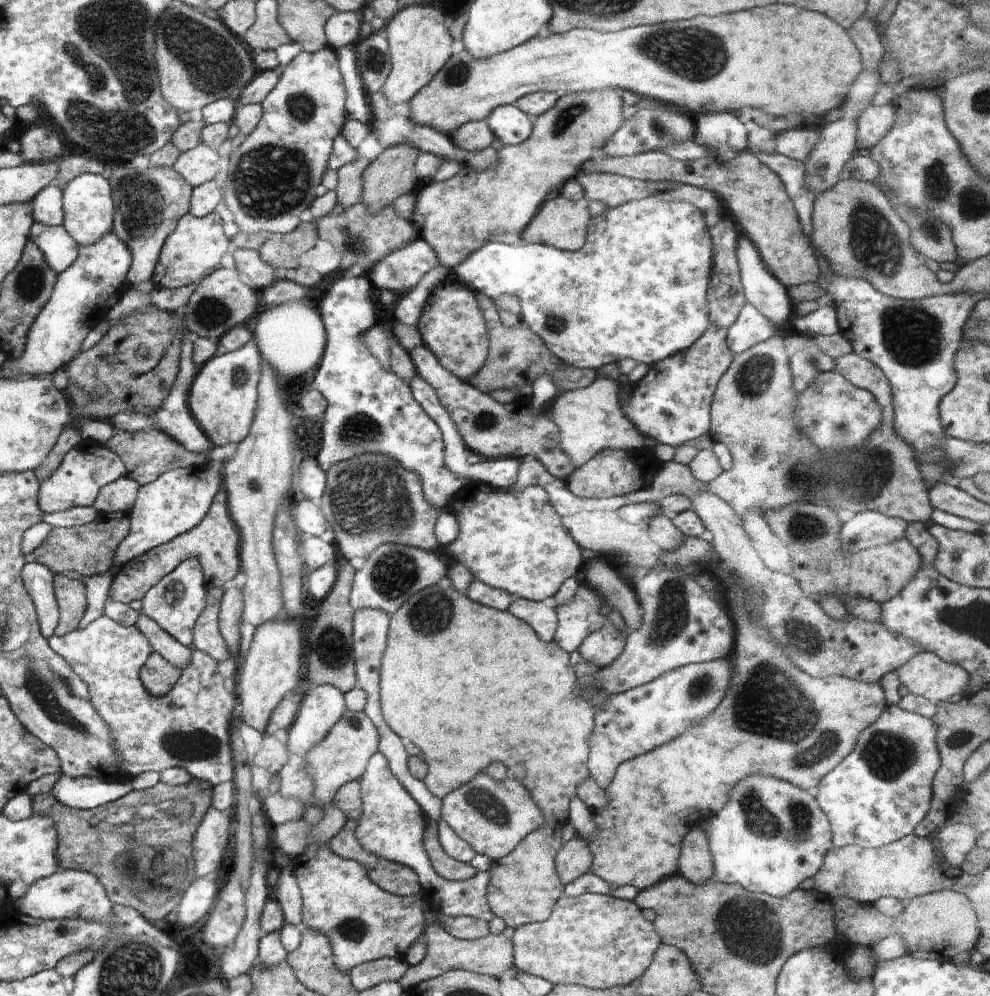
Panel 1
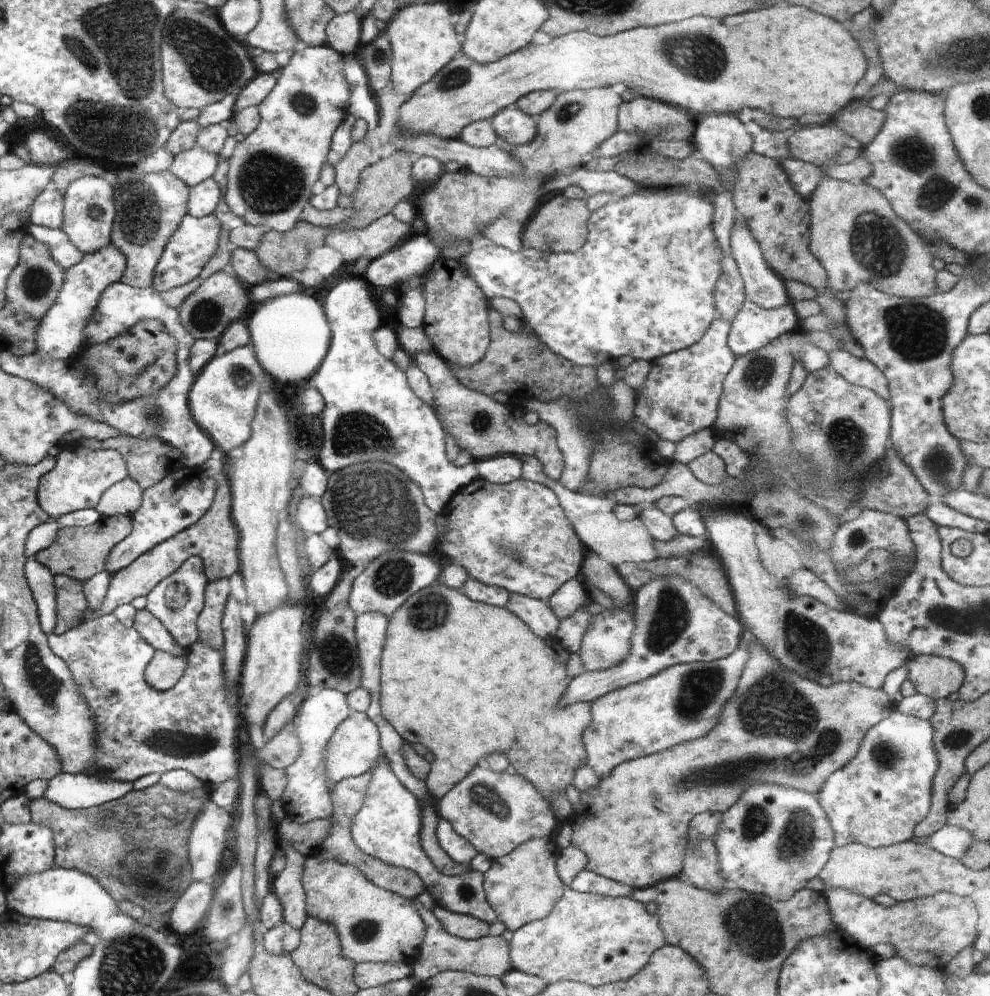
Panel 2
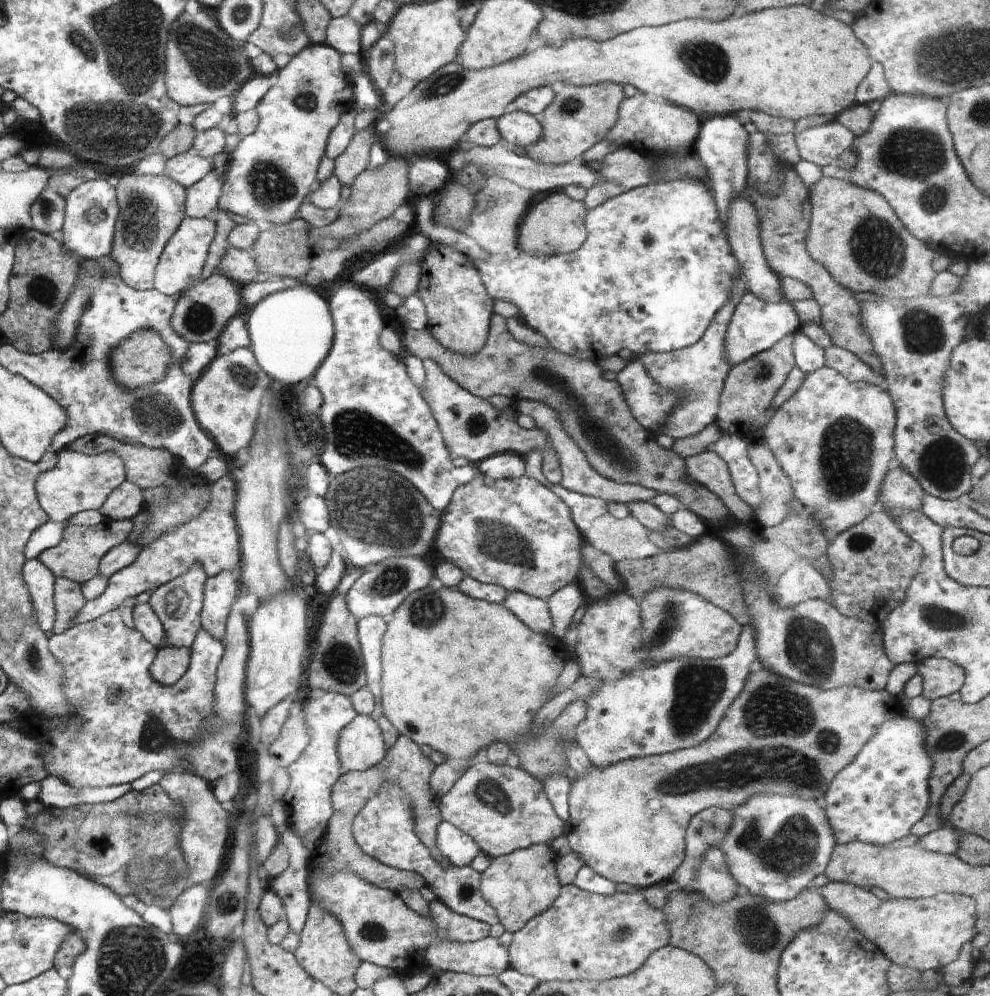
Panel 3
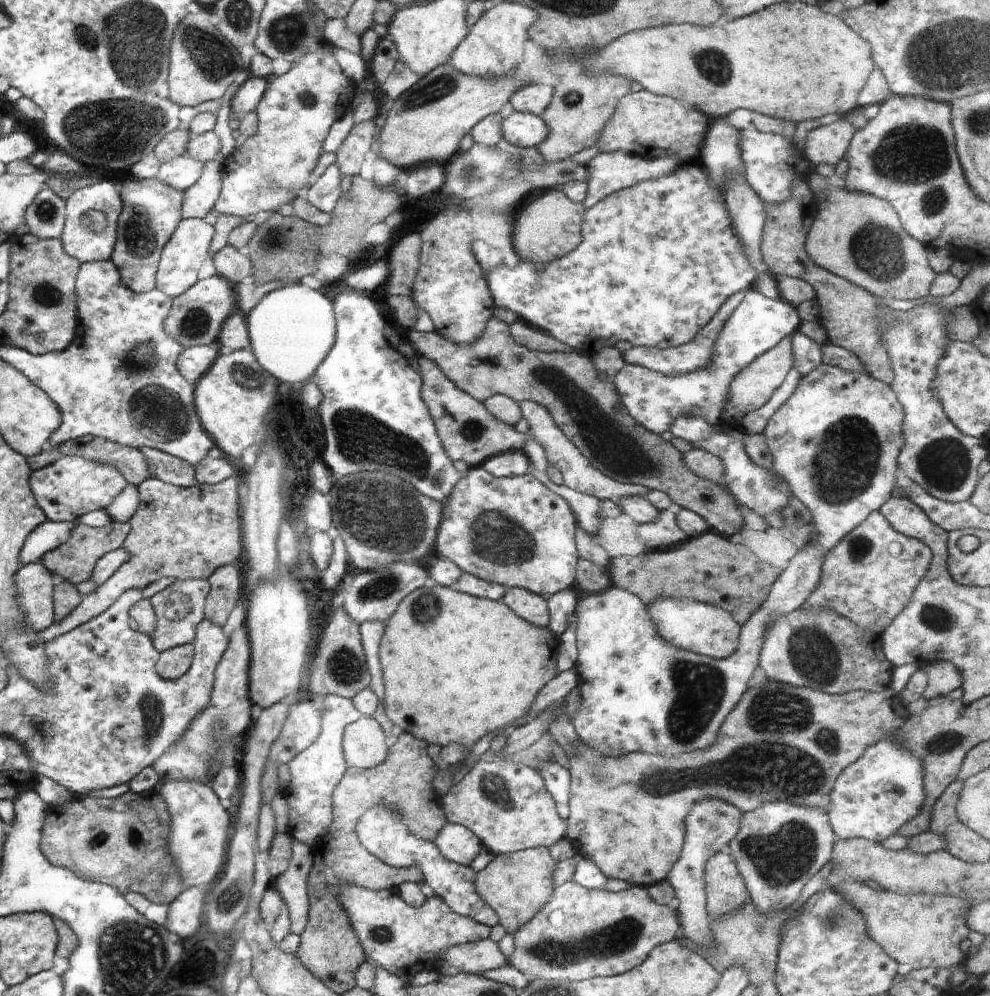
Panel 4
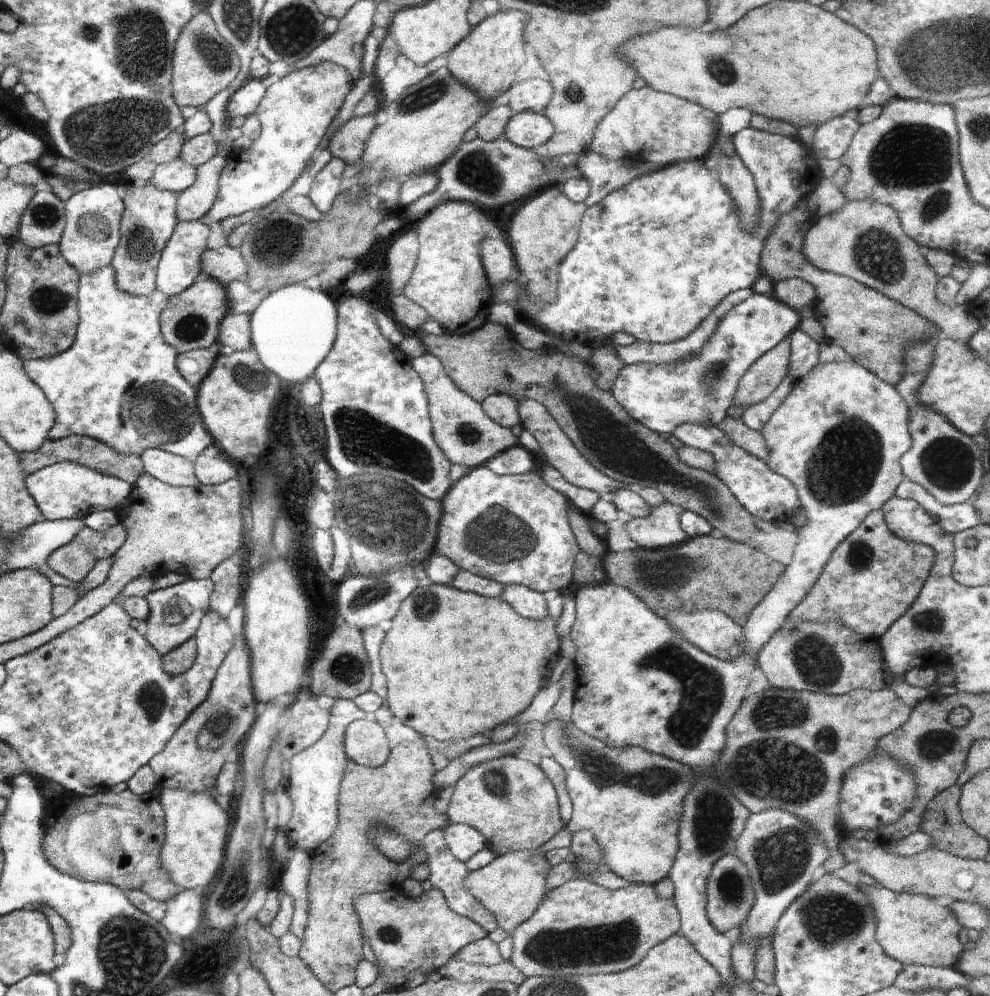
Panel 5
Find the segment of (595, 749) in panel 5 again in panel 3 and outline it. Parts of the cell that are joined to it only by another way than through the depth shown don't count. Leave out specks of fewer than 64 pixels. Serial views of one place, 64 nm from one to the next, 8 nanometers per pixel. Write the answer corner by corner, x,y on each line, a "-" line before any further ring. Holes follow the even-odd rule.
757,663
746,686
706,742
684,750
630,758
610,766
590,764
590,772
578,776
569,790
568,844
583,857
586,865
610,882
626,883
638,890
670,882
684,862
685,832
694,814
710,806
736,810
756,794
800,796
821,803
834,776
857,757
882,723
902,716
895,696
886,689
871,691
842,686
838,690
822,690
782,678

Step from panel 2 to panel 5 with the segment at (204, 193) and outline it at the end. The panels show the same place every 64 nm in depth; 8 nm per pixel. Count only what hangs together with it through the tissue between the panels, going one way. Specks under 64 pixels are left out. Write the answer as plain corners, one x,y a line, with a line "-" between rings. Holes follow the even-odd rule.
218,124
211,129
214,132
214,140
218,144
218,150
216,154
200,166
197,166
197,178
186,190
178,193
178,200
176,200
176,220
177,222
184,221
199,221
200,218
207,215
207,212
212,208
214,201
218,198
218,178
220,172
222,172
223,166
226,164
226,158
228,158
229,151
222,148
222,125
221,125
221,136
218,136

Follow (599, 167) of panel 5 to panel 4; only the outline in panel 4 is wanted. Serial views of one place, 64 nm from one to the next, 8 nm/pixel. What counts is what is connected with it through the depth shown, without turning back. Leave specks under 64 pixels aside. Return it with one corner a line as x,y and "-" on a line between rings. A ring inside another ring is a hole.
622,152
598,153
590,162
586,162
584,168
588,170
588,196
583,200
583,203
589,209
614,192
630,188
633,184
644,182
644,180
654,180
654,178
662,178
666,174
672,174
676,170
676,162
667,158
654,160
639,157
637,154
622,154

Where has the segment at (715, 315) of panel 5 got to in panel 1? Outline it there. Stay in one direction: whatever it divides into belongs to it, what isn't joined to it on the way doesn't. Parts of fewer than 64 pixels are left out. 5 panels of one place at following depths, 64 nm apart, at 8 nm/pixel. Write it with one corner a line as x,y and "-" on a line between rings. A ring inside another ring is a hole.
710,325
692,345
648,367
646,376
630,385
630,394
619,400
620,408
640,434
650,436
657,444
677,447
689,440
709,434
710,406
722,374
730,368
733,352
727,342
727,331

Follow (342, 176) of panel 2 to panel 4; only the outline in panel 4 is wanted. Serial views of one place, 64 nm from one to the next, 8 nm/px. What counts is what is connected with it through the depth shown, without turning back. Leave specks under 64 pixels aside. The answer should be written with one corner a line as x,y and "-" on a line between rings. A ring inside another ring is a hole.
364,120
362,124
354,124
348,136
334,152
340,172
344,176
356,175
359,172
366,154
374,147
379,130
373,120

